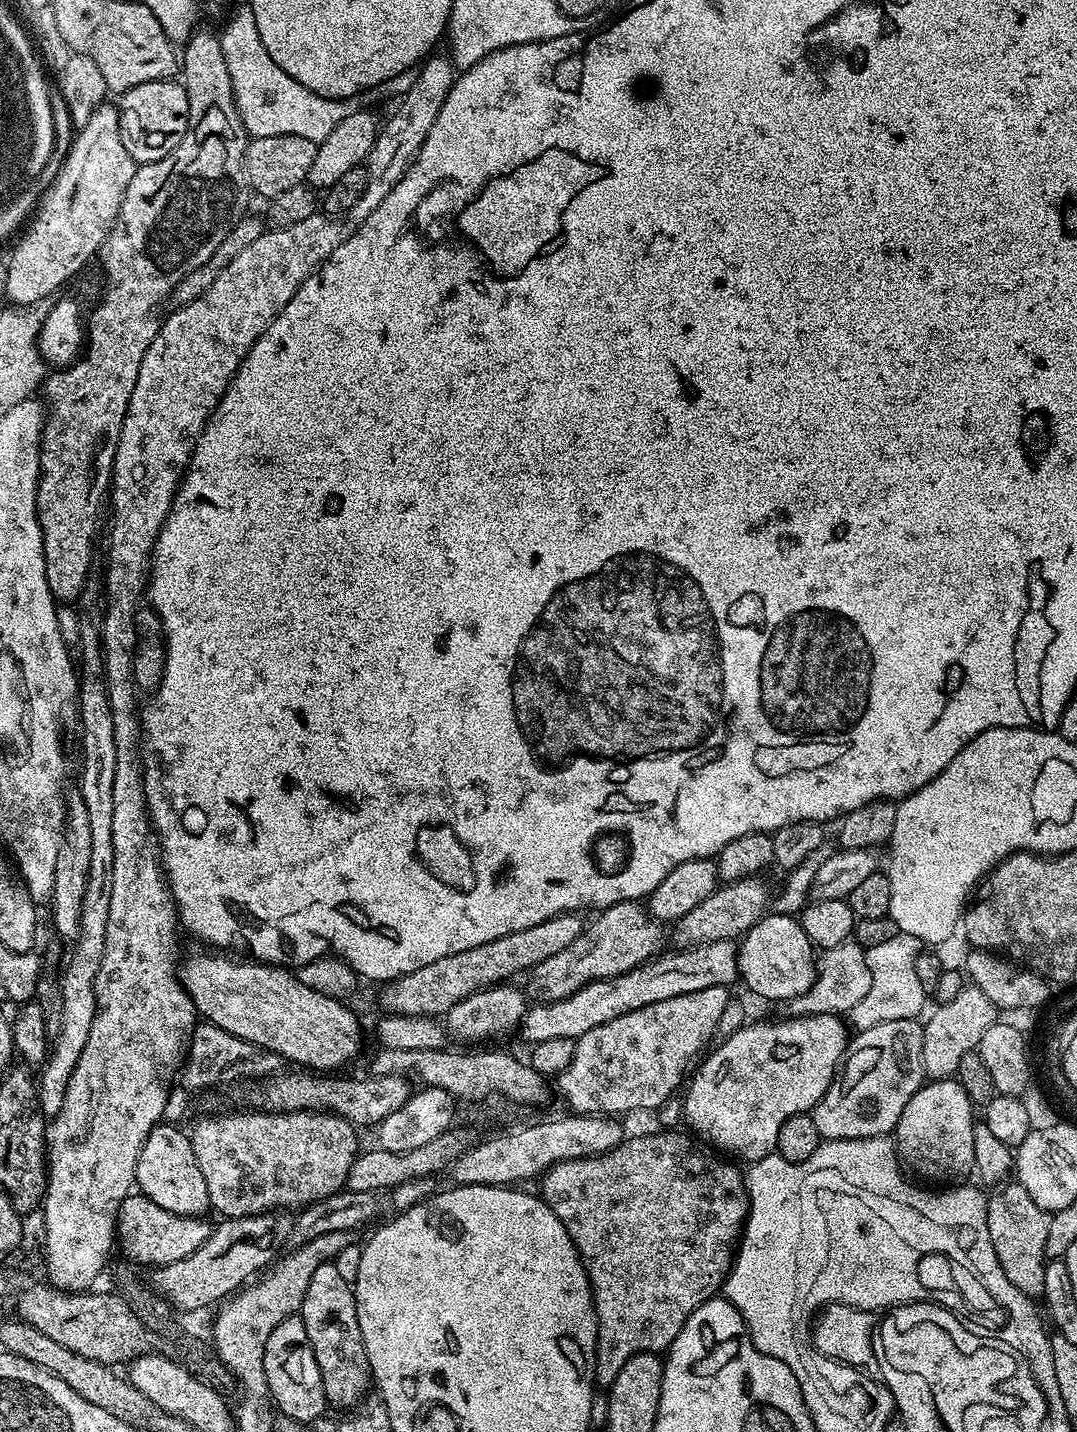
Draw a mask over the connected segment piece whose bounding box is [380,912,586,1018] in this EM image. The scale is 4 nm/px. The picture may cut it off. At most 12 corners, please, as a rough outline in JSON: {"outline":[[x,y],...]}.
{"outline":[[580,912],[387,981],[390,1016],[450,1006],[535,970],[583,934]]}

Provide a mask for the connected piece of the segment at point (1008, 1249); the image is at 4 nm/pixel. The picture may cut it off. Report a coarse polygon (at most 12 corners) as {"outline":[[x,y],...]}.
{"outline":[[1019,1182],[988,1196],[998,1266],[1043,1297],[1052,1217]]}

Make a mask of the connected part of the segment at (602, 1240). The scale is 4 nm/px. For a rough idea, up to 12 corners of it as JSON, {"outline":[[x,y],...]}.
{"outline":[[680,1130],[539,1181],[588,1272],[596,1384],[723,1289],[743,1171]]}

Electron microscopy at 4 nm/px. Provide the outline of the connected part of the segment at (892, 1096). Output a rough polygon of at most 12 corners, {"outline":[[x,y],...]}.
{"outline":[[924,1024],[856,1037],[810,1113],[824,1140],[892,1134],[926,1083]]}

